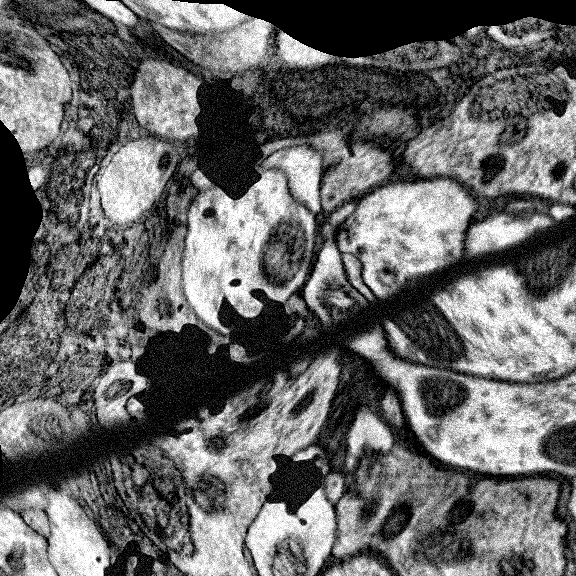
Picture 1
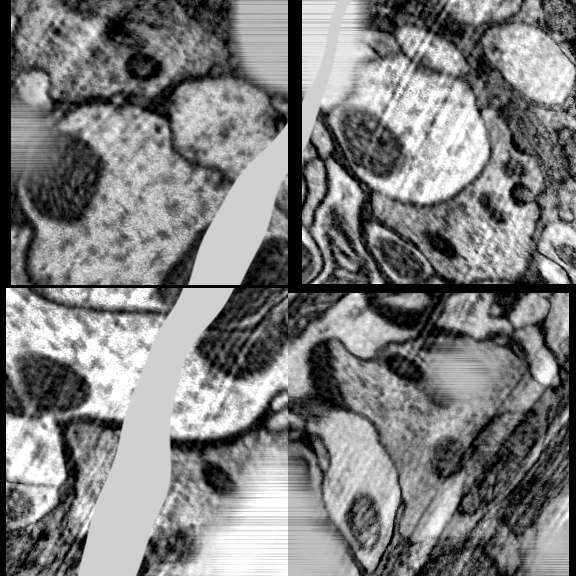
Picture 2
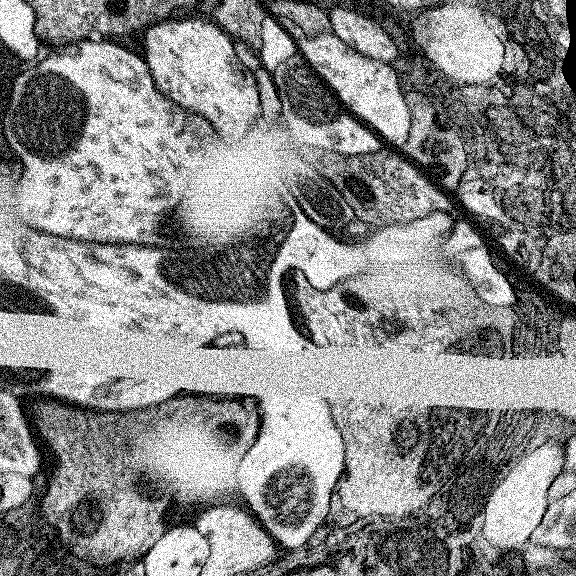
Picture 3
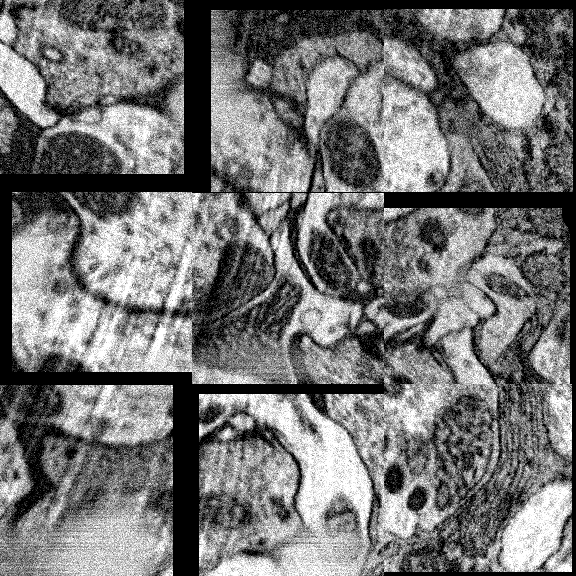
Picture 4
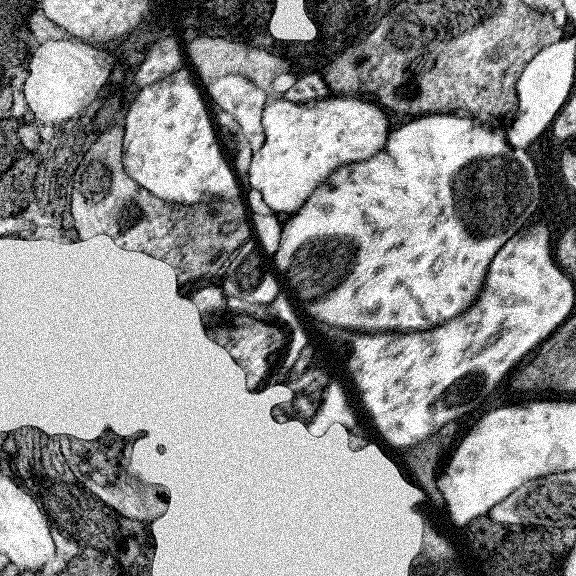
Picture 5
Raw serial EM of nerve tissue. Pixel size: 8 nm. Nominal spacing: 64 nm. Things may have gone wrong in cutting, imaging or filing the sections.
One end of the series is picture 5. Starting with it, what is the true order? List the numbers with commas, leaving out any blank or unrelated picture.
5, 4, 3, 2, 1

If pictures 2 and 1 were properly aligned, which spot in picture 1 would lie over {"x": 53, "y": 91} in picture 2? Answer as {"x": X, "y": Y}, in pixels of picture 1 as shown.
{"x": 572, "y": 193}

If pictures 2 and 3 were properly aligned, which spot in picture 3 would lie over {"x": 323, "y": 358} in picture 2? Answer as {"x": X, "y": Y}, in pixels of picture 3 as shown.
{"x": 279, "y": 288}

